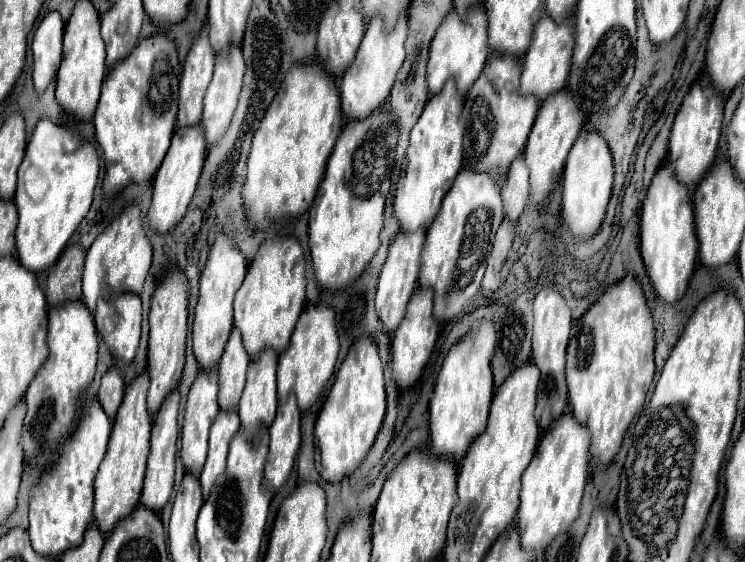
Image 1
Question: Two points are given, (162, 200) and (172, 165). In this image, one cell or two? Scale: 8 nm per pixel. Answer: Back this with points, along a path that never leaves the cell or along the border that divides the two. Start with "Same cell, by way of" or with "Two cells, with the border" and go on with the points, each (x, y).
Same cell, by way of (161, 181)

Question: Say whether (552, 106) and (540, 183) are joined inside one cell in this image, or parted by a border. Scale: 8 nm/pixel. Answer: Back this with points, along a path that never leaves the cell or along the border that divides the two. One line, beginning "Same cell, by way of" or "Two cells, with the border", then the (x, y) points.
Same cell, by way of (546, 138), (545, 168)

